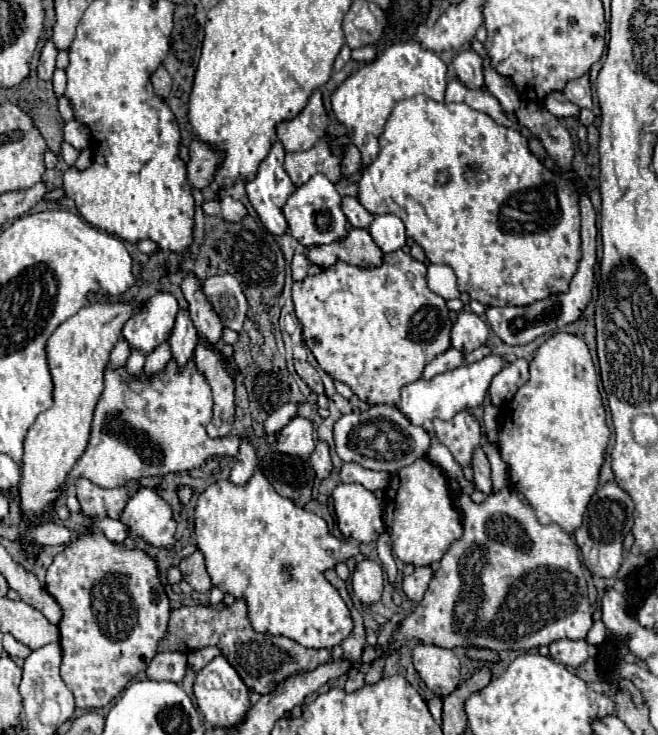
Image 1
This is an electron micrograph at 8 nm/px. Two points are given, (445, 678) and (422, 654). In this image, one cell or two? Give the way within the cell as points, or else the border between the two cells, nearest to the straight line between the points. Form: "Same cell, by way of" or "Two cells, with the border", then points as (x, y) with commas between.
Same cell, by way of (436, 668)

